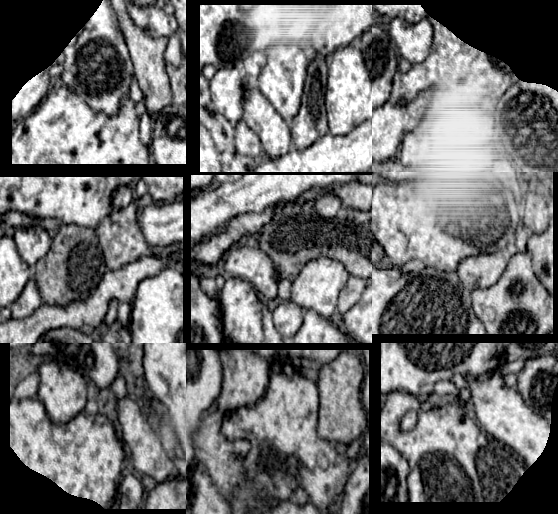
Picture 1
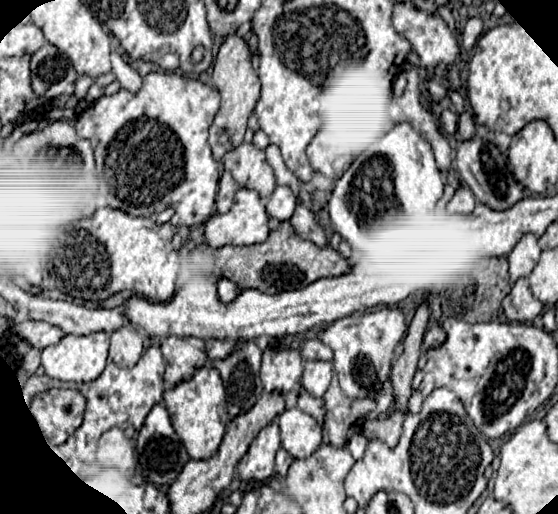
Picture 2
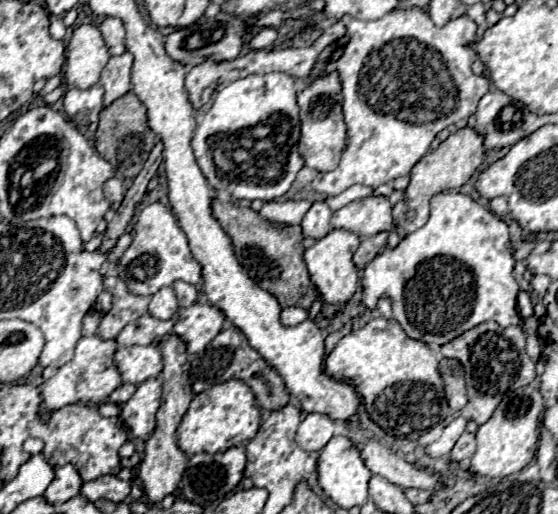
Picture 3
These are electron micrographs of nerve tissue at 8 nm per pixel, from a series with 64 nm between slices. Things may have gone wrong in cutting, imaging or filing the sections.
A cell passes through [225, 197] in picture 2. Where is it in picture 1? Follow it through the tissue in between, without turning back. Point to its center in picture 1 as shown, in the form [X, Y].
[351, 293]

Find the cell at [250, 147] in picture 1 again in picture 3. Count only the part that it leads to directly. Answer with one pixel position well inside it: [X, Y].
[163, 303]

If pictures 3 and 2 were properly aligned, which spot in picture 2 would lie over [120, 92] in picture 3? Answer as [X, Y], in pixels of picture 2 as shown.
[507, 265]

